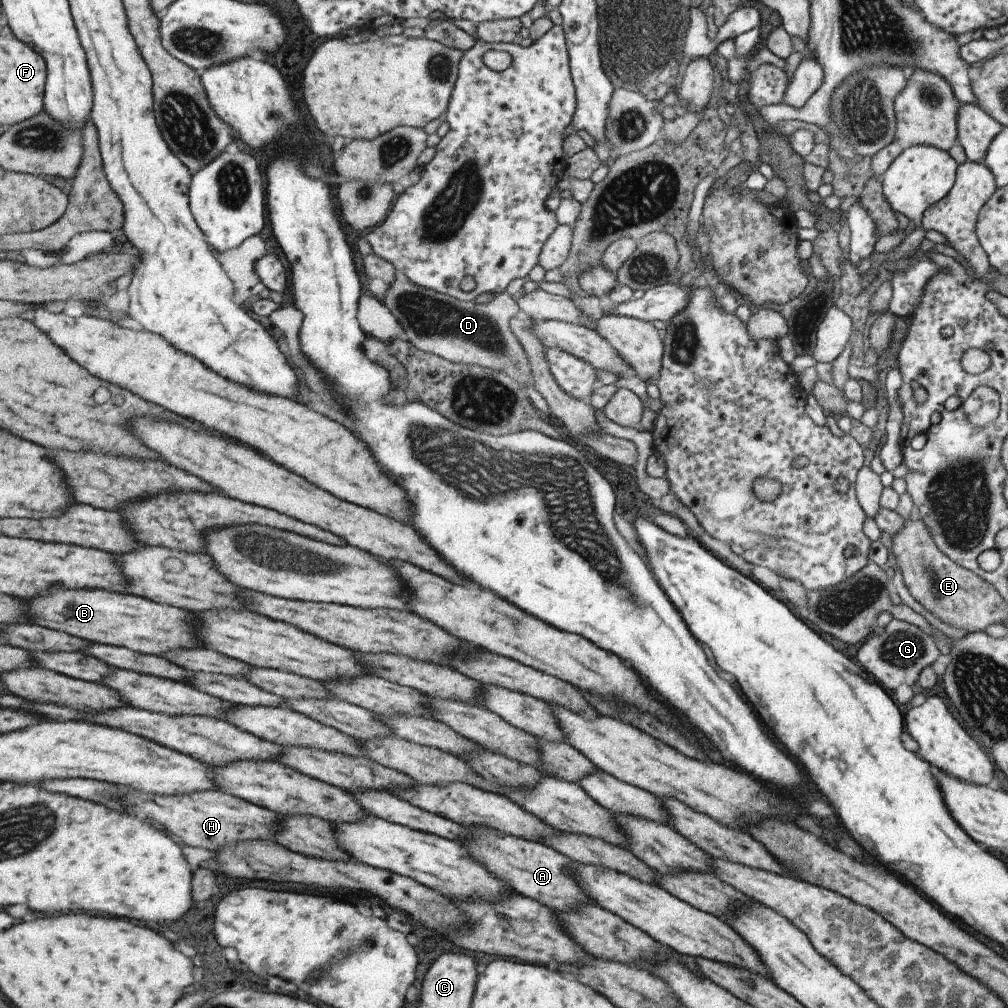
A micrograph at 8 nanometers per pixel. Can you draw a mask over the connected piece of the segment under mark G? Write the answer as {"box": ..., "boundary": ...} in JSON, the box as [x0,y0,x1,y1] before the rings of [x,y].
{"box":[857,619,939,691],"boundary":[[[892,619],[881,634],[871,634],[860,644],[857,650],[857,662],[885,690],[895,691],[900,684],[909,687],[915,684],[921,670],[934,663],[939,655],[932,638],[917,626]]]}

